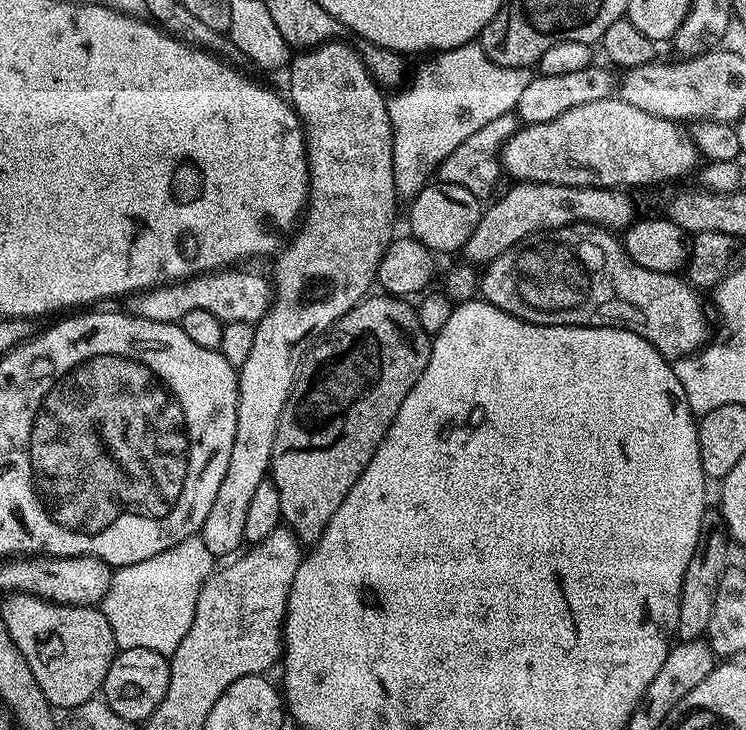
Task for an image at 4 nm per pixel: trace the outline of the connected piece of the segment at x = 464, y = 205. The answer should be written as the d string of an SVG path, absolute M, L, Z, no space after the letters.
M429 182L407 207L411 235L418 242L422 242L422 246L426 246L433 254L459 253L470 234L474 234L474 226L478 226L482 200L460 186Z

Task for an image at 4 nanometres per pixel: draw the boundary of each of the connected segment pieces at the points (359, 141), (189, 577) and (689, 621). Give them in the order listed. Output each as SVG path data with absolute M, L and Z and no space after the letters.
M329 42L301 51L293 55L286 69L286 96L300 119L300 127L304 129L304 150L308 154L308 202L302 223L295 229L288 249L286 244L275 257L276 284L274 280L268 311L261 320L256 321L254 346L246 362L242 362L238 369L240 389L234 446L230 450L230 462L226 465L222 486L218 486L218 495L210 505L210 514L206 514L204 527L198 533L213 558L235 557L245 547L246 513L254 499L254 490L258 490L258 485L269 475L274 434L278 434L282 410L290 398L292 387L296 385L297 371L305 363L313 345L359 300L373 291L384 251L394 239L392 223L396 220L398 197L394 186L388 100L364 65L363 55L357 49L355 52L350 45L340 43Z
M155 560L134 562L113 571L110 590L106 590L98 607L114 630L117 649L135 648L161 658L171 657L178 642L186 638L198 594L209 576L204 572L204 560Z
M716 510L705 511L696 553L694 558L690 558L690 566L686 566L680 591L680 617L676 627L680 640L696 640L707 633L710 614L714 614L714 598L718 582L722 582L722 574L726 574L726 570L730 567L728 544L730 545L730 537L721 513Z

